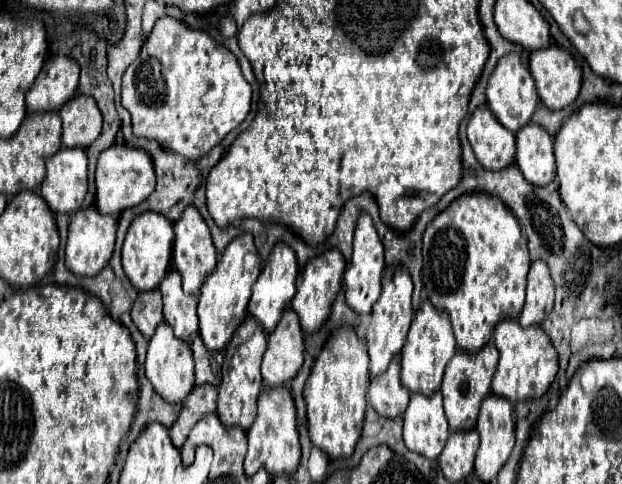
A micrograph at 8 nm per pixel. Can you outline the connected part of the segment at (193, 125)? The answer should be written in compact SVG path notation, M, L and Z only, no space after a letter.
M162 17L148 35L140 57L122 77L122 105L132 115L132 131L138 137L160 141L162 147L196 161L218 145L234 127L238 127L250 111L250 85L246 83L236 57L210 35L186 27L182 21Z

